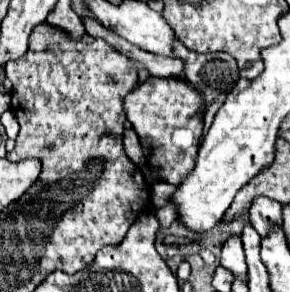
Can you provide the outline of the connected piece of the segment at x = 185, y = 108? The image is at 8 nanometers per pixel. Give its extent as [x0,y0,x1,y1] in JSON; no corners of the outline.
[125,76,203,186]

